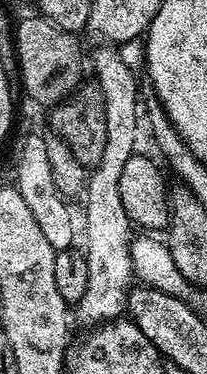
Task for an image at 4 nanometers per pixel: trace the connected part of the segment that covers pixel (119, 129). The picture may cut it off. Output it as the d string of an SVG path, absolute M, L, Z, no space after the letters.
M100 48L92 58L92 66L96 69L96 78L100 81L98 93L106 108L106 132L108 143L104 149L104 159L100 165L91 171L87 179L86 189L82 194L84 200L84 226L88 229L88 250L86 249L86 293L80 302L75 303L74 318L87 328L97 324L111 322L119 319L125 313L128 304L128 291L134 282L132 272L132 257L130 256L130 223L126 216L126 208L122 208L122 200L118 196L118 180L120 170L124 166L125 158L133 153L132 145L136 142L137 105L138 105L138 81L132 75L130 67L124 63L124 58L116 48Z

